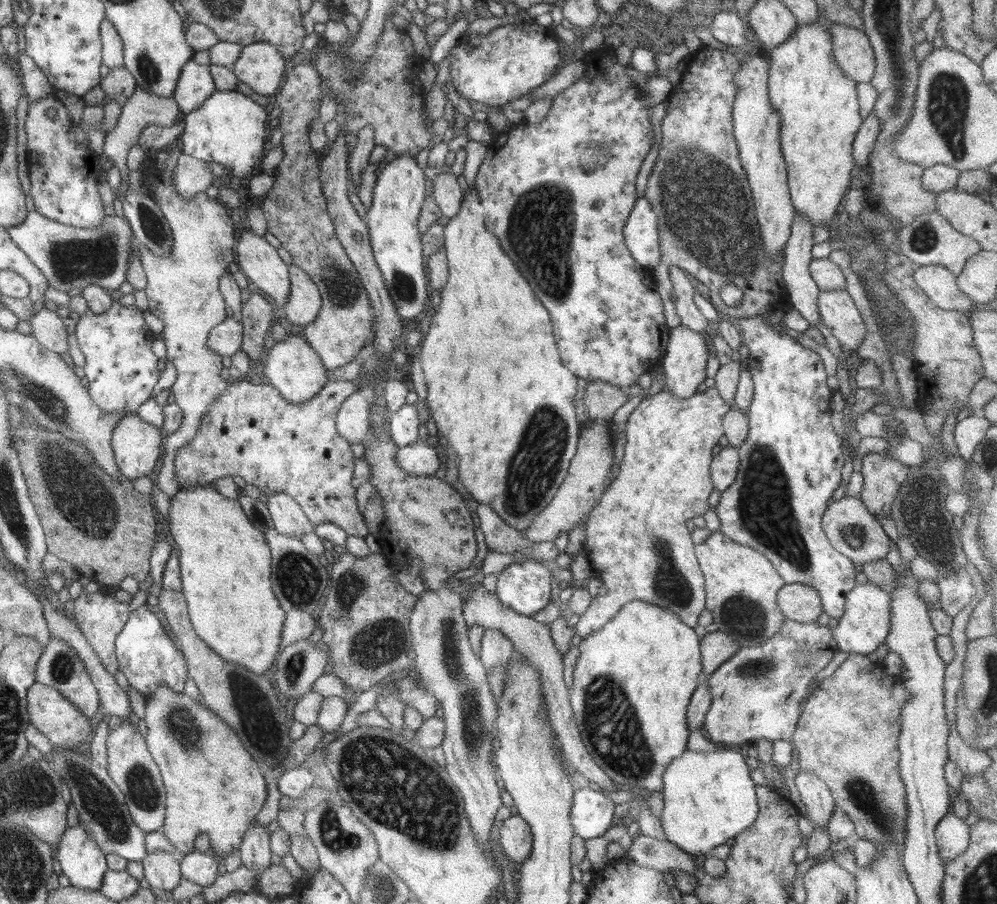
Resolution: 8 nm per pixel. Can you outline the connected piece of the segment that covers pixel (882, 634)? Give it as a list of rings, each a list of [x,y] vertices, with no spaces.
[[[874,583],[857,584],[846,595],[844,614],[833,629],[839,651],[865,655],[876,651],[885,642],[891,627],[890,601],[890,593]]]

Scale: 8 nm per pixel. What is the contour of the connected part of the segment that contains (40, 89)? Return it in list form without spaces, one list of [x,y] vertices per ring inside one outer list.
[[[26,53],[18,54],[16,60],[23,73],[23,88],[29,105],[54,94],[54,87],[48,82],[46,75]]]

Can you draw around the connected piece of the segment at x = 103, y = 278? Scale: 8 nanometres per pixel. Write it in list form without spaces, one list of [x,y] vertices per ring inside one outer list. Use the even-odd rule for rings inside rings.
[[[36,210],[28,212],[26,220],[20,225],[7,229],[10,239],[28,256],[46,277],[49,286],[70,292],[80,290],[89,284],[107,290],[118,290],[126,282],[130,258],[134,256],[131,239],[132,228],[126,218],[106,216],[98,228],[76,228],[40,215]]]

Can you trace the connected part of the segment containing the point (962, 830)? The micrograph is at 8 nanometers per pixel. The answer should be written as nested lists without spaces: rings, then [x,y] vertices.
[[[952,810],[940,819],[937,823],[935,839],[943,864],[951,862],[968,848],[969,836],[968,824],[964,818],[956,817]]]

